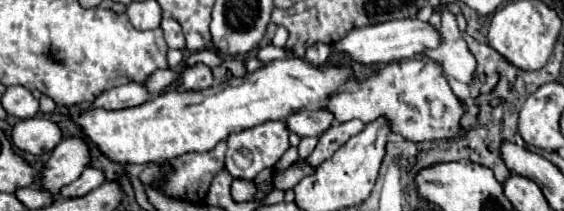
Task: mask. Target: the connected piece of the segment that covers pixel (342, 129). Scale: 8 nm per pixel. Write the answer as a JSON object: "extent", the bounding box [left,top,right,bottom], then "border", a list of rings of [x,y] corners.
{"extent":[304,119,364,169],"border":[[[358,119],[348,123],[332,123],[332,127],[320,135],[316,149],[304,159],[306,165],[310,165],[312,169],[318,167],[326,159],[330,159],[336,153],[336,149],[340,149],[350,137],[358,135],[362,129],[364,129],[364,123],[360,123]]]}

